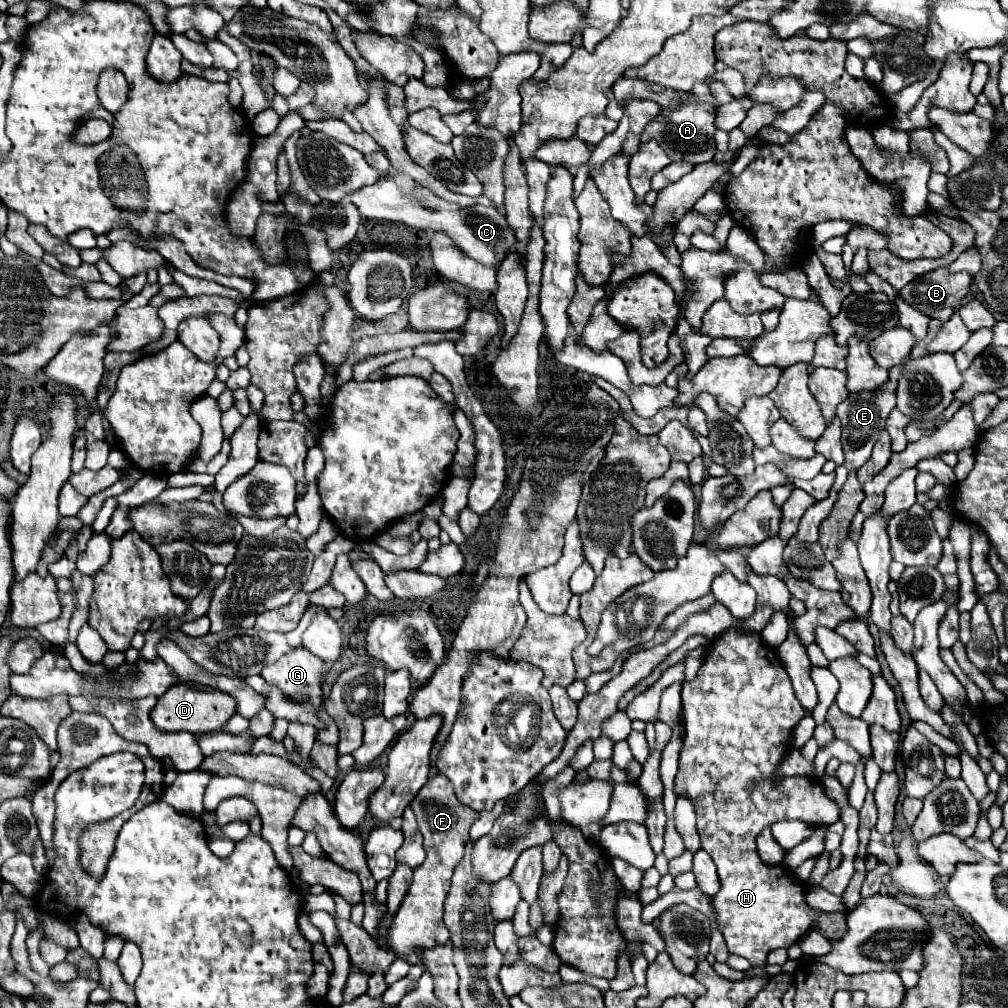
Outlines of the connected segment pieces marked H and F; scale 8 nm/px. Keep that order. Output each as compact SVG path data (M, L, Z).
M725 631L725 635L717 637L713 641L713 645L707 649L705 657L703 657L703 665L699 667L697 671L697 677L693 681L685 681L683 683L683 689L681 689L681 703L683 703L683 711L681 711L681 723L683 723L683 747L681 747L681 753L679 753L679 771L677 771L677 777L675 777L675 793L681 795L681 791L685 791L685 795L695 803L695 809L697 809L697 831L699 831L699 837L701 837L701 843L703 843L703 849L711 855L713 863L717 865L717 875L719 875L719 881L721 881L721 889L713 895L711 899L711 905L713 905L713 911L715 911L715 919L717 919L717 927L721 929L723 937L725 937L725 943L727 943L727 949L729 953L733 955L739 955L739 957L745 957L749 959L749 963L755 967L755 965L765 965L765 957L771 949L777 949L777 947L791 947L803 933L807 933L809 929L813 927L819 927L821 933L829 939L837 939L843 935L845 931L845 913L819 913L819 911L813 911L809 909L809 905L805 903L805 885L803 883L797 883L797 879L781 865L765 865L759 855L757 855L757 847L755 847L755 837L769 825L777 823L777 821L783 821L783 819L797 819L797 821L805 821L805 823L811 823L811 825L831 825L839 819L839 807L833 799L829 799L825 795L825 789L821 787L821 783L815 779L815 777L781 777L781 779L775 779L775 773L789 749L789 739L791 739L791 733L795 729L795 725L807 715L807 711L801 707L801 703L797 703L797 697L793 693L793 687L789 683L789 675L785 671L785 667L781 667L781 661L777 659L777 651L775 649L769 649L761 643L761 637L759 633L739 633L739 631Z
M443 775L429 777L417 797L411 801L411 809L417 817L427 857L421 867L413 869L411 887L399 911L391 917L387 929L387 947L397 955L409 955L423 949L431 949L441 943L441 939L449 939L449 931L443 925L443 905L449 893L453 869L463 857L465 839L469 839L469 825L477 817L473 809L459 803L453 785Z

